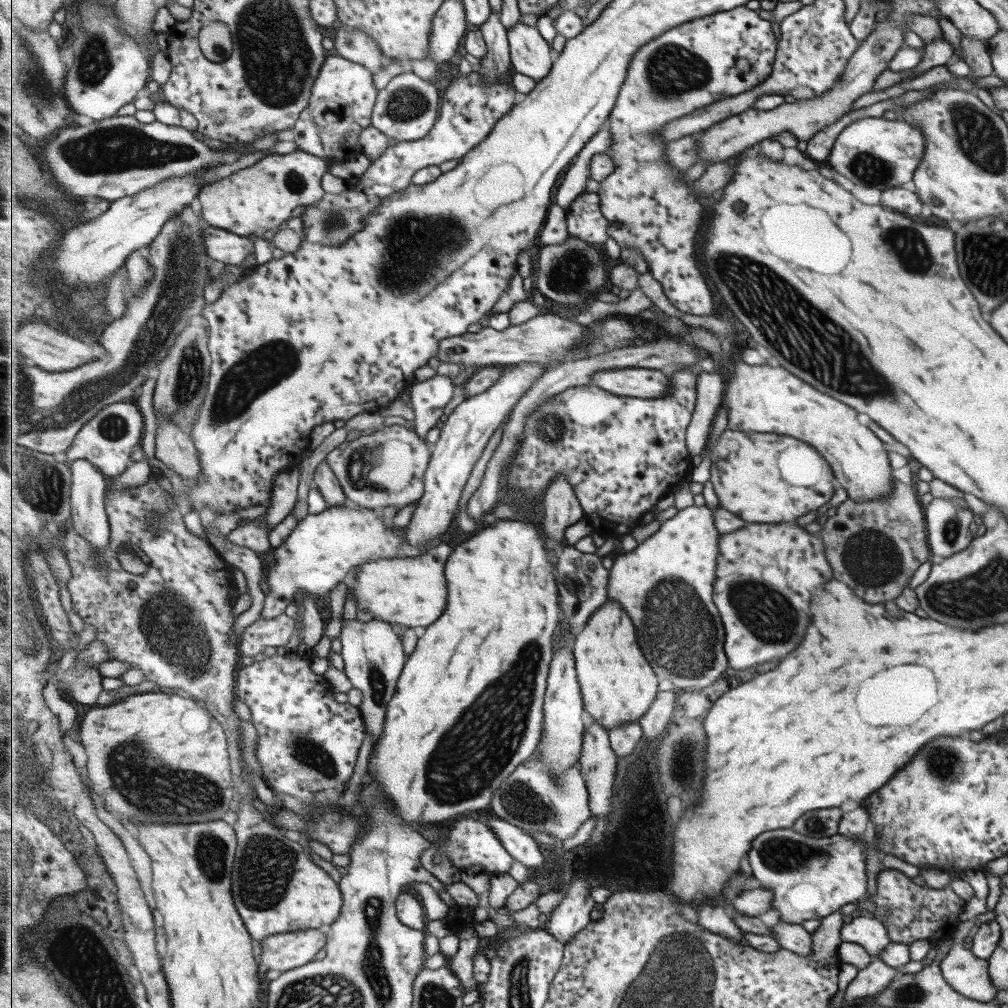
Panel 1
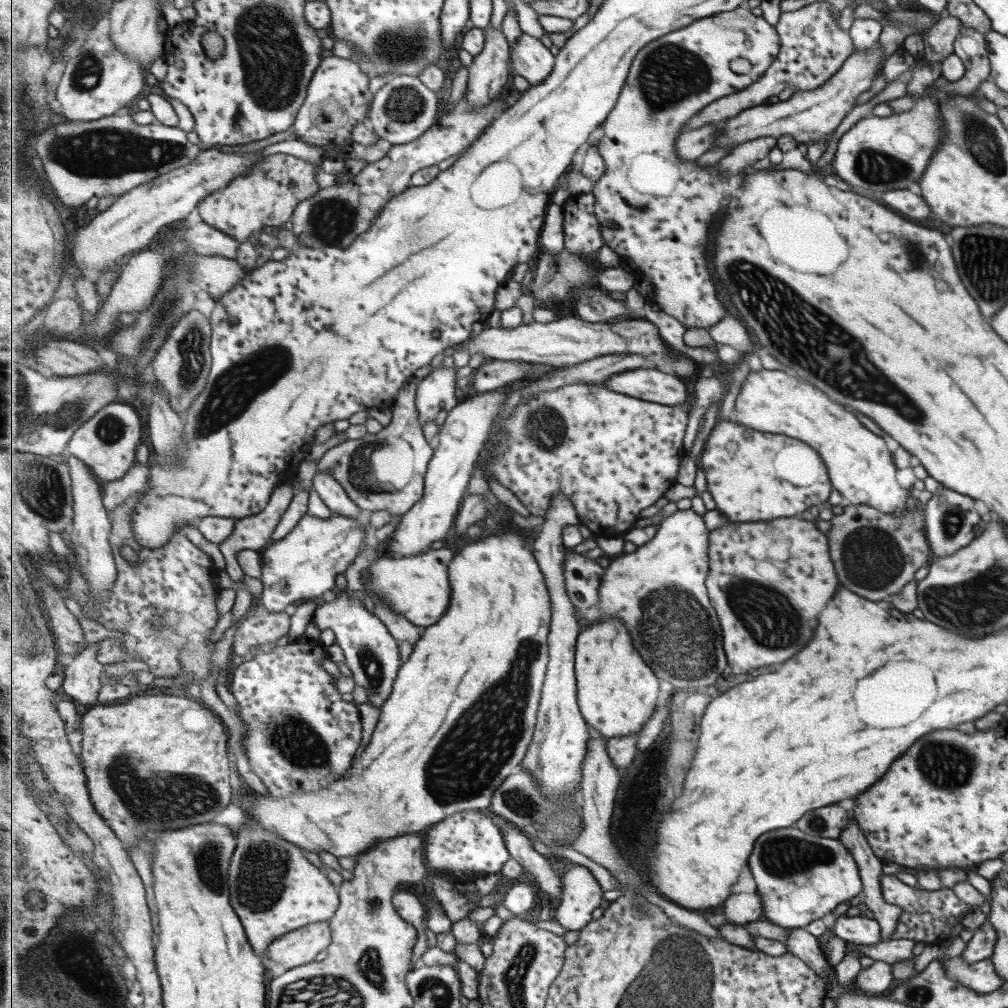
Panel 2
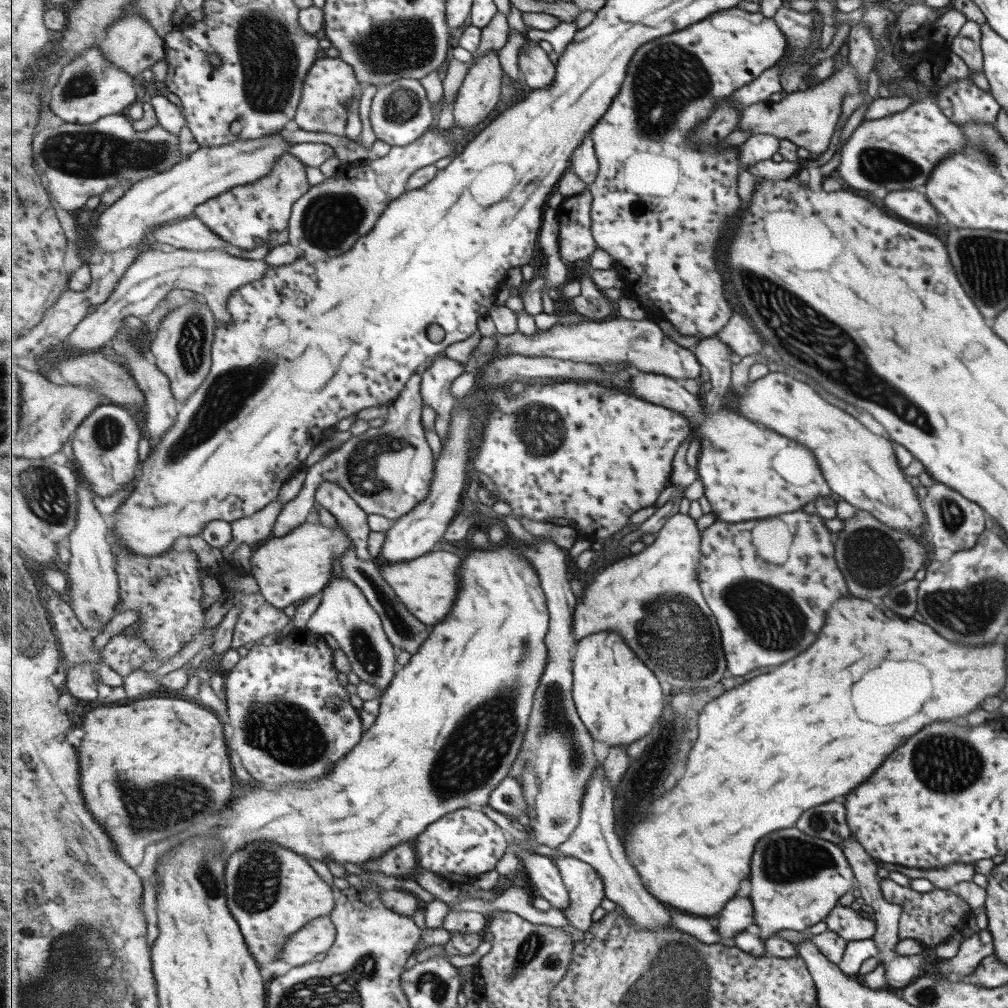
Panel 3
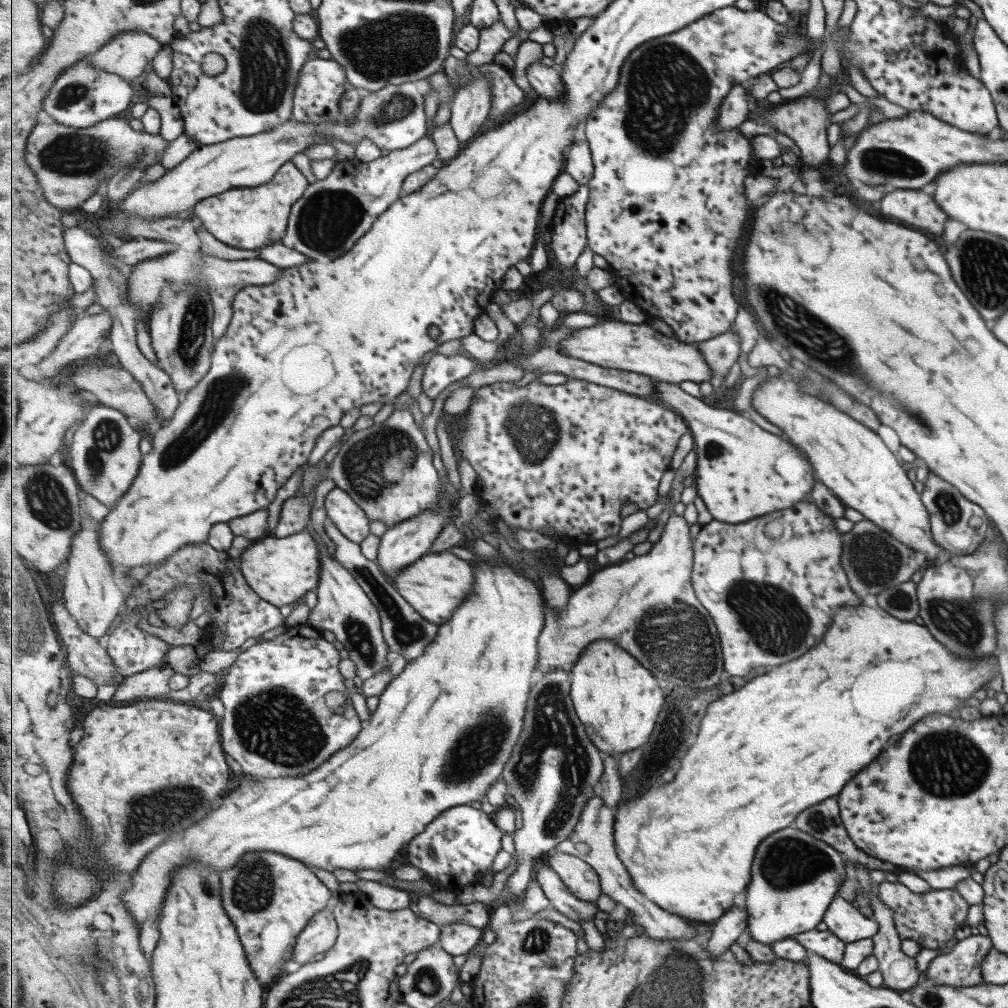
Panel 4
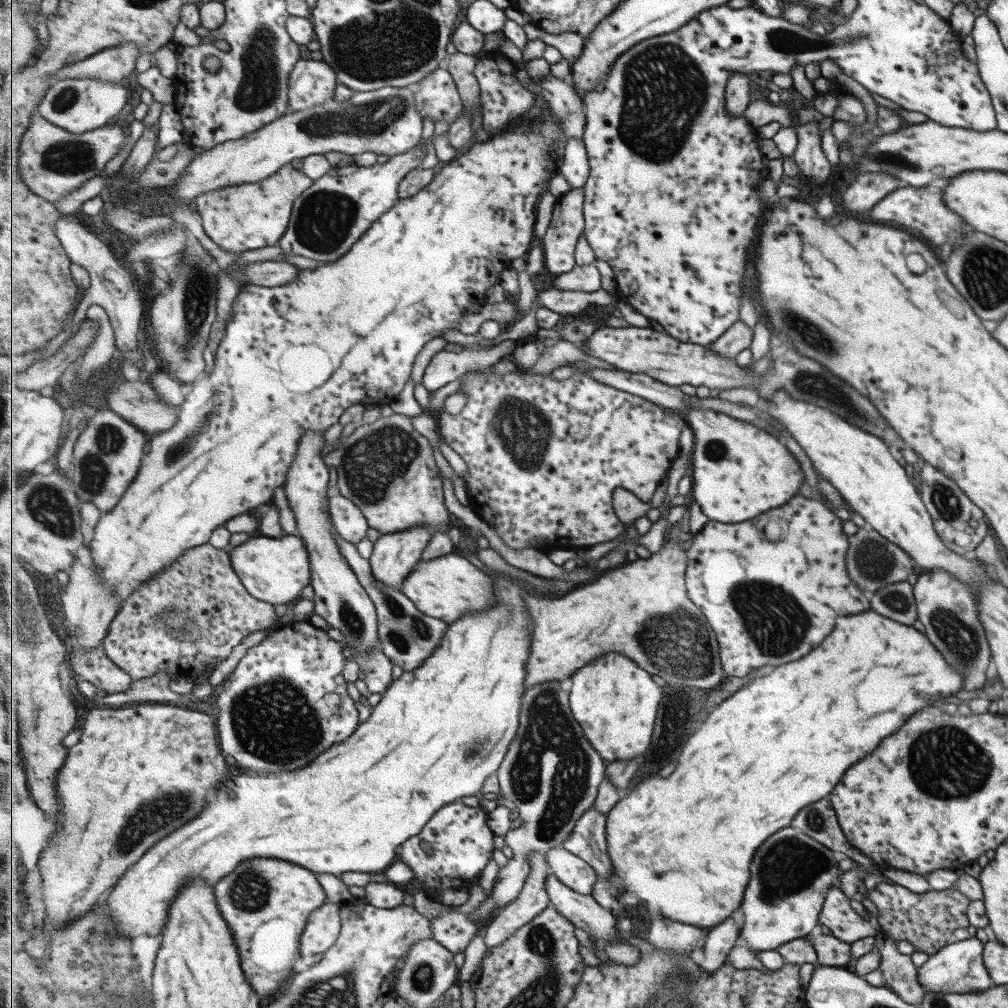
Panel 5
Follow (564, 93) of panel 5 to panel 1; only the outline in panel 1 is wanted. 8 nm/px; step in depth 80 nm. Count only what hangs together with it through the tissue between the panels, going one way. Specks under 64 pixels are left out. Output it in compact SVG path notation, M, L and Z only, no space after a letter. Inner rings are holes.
M519 19L508 30L508 39L515 72L536 81L544 79L551 72L556 54L536 25L529 26Z

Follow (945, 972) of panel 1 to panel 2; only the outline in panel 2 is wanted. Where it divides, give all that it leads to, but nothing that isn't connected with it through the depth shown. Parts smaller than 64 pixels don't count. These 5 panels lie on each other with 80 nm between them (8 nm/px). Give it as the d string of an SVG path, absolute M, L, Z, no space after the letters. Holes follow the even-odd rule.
M960 954L947 957L947 960L942 964L942 968L944 968L947 976L951 976L953 980L977 994L989 994L990 991L997 990L997 987L1005 982L993 970L989 958L967 964Z

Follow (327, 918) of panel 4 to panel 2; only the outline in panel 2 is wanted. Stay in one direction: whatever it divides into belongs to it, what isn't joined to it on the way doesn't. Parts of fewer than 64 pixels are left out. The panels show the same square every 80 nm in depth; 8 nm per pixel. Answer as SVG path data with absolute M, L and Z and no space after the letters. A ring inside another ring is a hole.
M319 922L308 925L304 929L293 931L276 938L269 946L267 957L287 970L309 964L321 954L329 950L332 944L332 928L330 922Z

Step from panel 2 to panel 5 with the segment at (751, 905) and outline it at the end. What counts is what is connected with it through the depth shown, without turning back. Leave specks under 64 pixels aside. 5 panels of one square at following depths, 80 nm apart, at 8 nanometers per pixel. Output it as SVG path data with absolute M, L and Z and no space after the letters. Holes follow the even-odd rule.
M729 918L723 924L715 925L708 930L703 951L705 960L702 962L702 967L704 971L711 974L723 966L729 952L733 950L733 946L737 944L739 936L743 933L742 929L743 927L739 928L735 918Z

